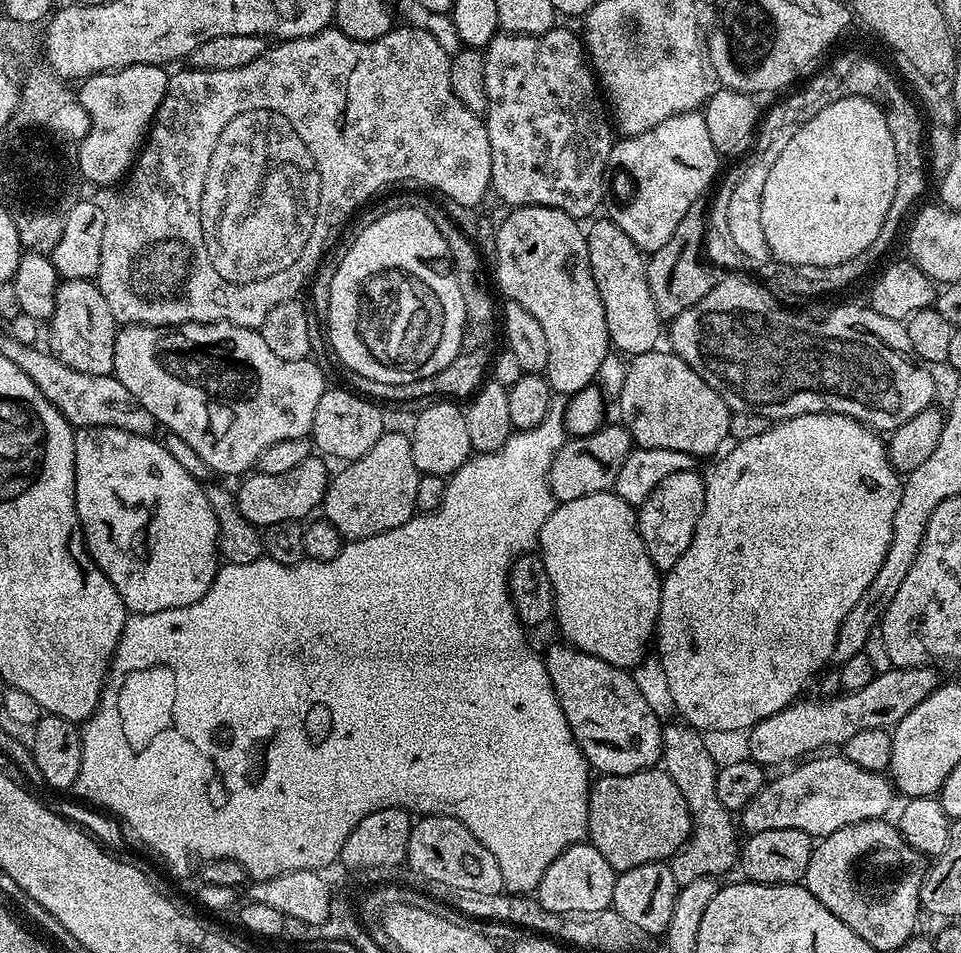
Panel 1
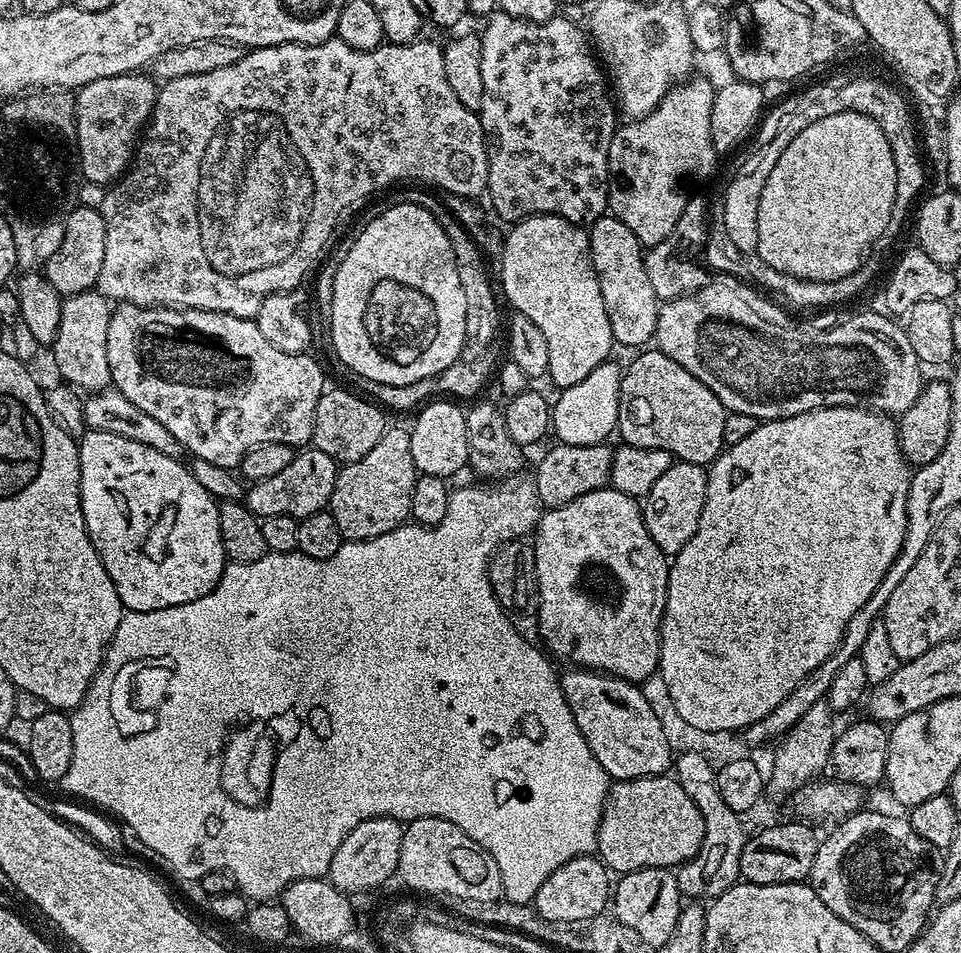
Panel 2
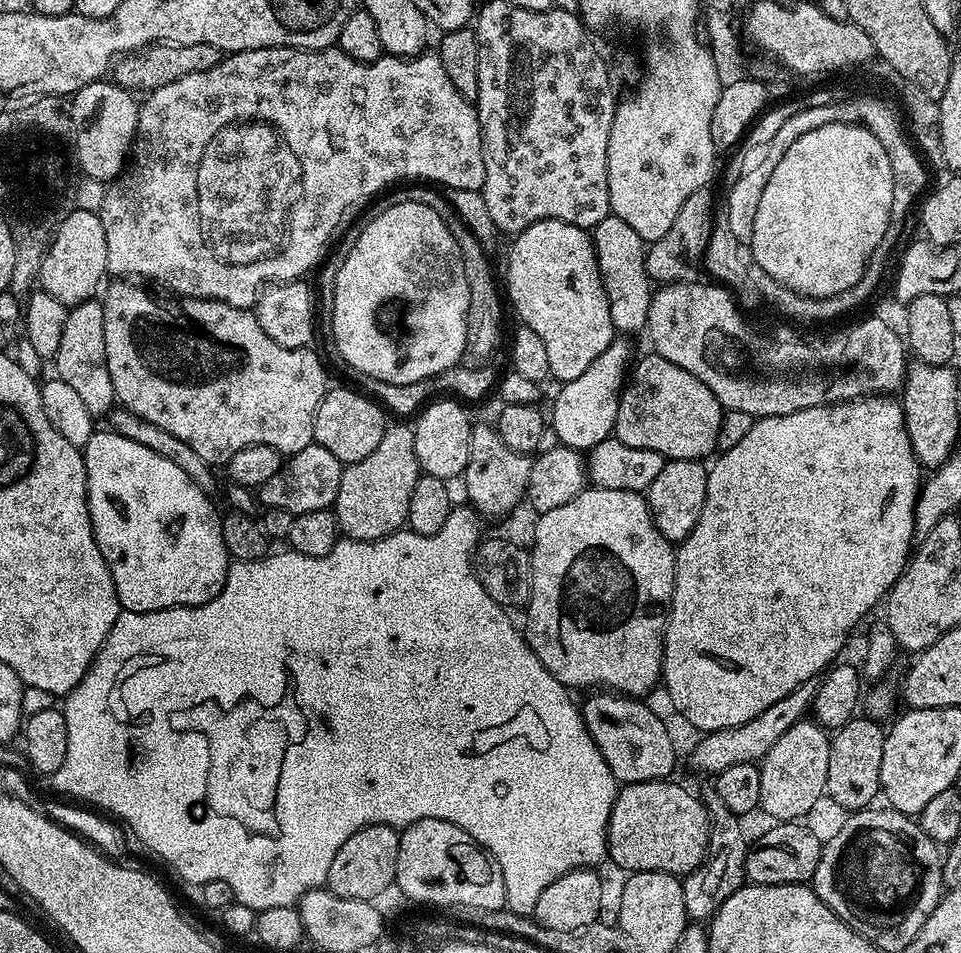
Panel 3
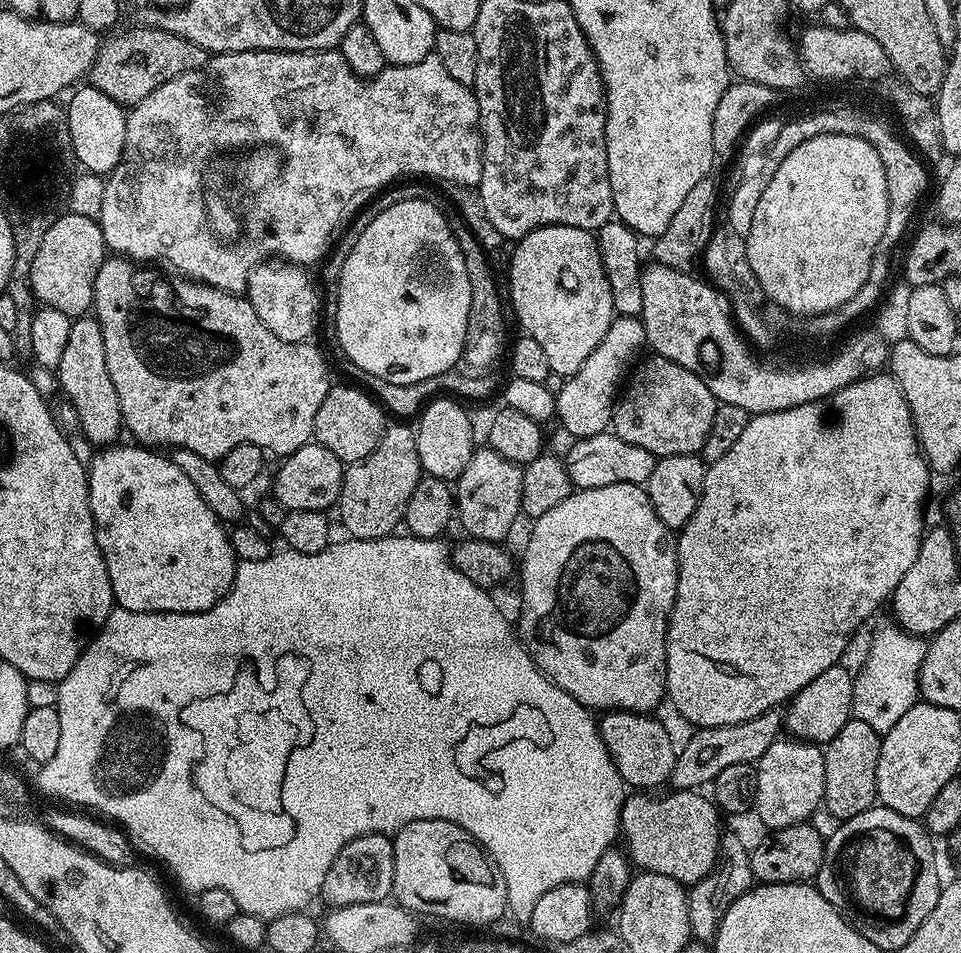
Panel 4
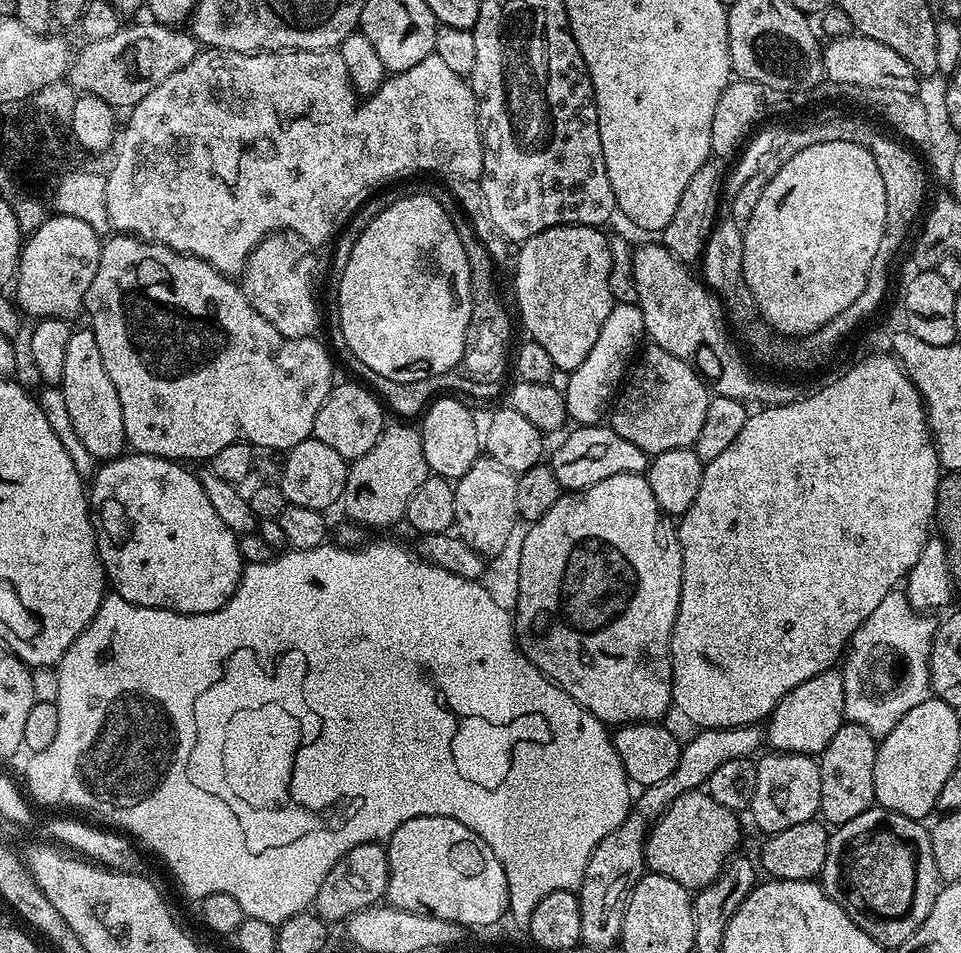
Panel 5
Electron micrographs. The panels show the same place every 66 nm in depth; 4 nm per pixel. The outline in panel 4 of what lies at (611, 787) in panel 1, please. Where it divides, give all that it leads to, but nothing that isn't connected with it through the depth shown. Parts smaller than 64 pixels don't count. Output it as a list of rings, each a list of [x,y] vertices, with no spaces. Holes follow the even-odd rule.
[[[668,790],[665,796],[656,795],[660,794],[632,794],[625,799],[619,835],[628,847],[627,859],[637,869],[666,874],[666,878],[674,878],[685,886],[694,885],[716,867],[721,813],[700,790]]]

